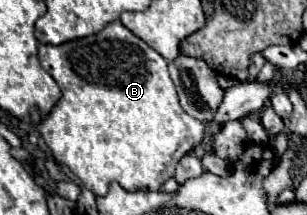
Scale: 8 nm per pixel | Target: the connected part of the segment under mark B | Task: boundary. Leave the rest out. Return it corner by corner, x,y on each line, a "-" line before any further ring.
120,20
110,22
98,34
64,42
60,46
40,44
38,58
42,68
62,90
60,100
38,122
40,136
54,160
60,166
68,166
82,186
96,196
106,196
110,182
118,182
126,190
160,190
162,184
174,176
178,160
202,142
204,124
190,118
178,104
178,94
168,74
166,60
124,28

